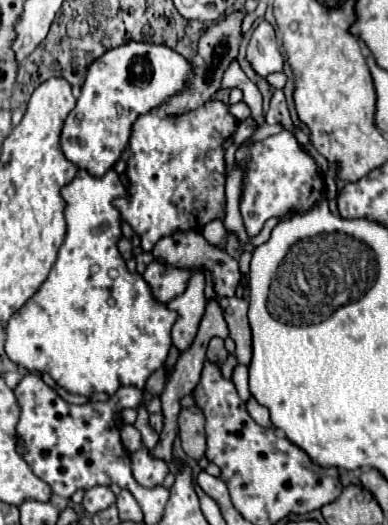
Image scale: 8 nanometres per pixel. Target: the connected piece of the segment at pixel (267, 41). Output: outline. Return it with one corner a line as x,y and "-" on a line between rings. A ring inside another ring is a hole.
265,19
253,31
253,37
247,45
247,61
257,71
257,75
267,77
269,73
277,73
283,69
283,57
279,53
273,25

